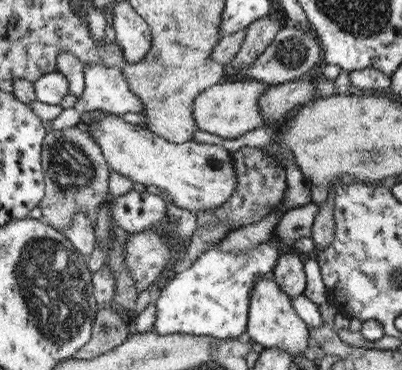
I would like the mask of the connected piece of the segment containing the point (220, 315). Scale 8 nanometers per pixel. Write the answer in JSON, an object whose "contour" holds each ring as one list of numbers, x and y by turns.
{"contour":[[275,234,257,246,249,246,245,252,223,252,217,250,217,246,205,250,193,264,189,264,187,270,177,272,153,302,157,310,153,330,157,334,213,338,245,336,251,310,251,290,259,278,271,278,283,252,285,248]]}

